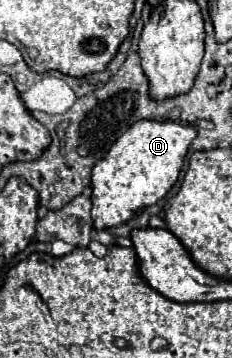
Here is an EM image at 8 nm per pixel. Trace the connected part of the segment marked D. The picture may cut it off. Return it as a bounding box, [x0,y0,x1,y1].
[92,120,196,230]

